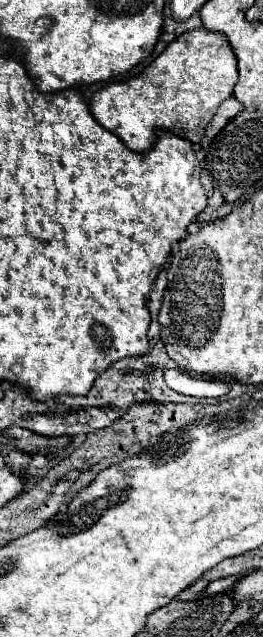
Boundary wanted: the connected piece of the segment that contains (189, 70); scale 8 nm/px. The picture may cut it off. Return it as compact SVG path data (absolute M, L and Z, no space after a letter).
M205 27L185 31L179 35L173 43L167 45L167 49L137 77L131 77L129 81L109 83L103 89L99 89L89 107L93 117L111 133L115 133L129 149L143 153L149 149L149 133L155 129L169 131L181 139L187 139L191 143L201 143L205 129L209 121L213 119L219 105L233 95L233 87L237 83L237 59L233 53L231 43L223 33L209 31Z

